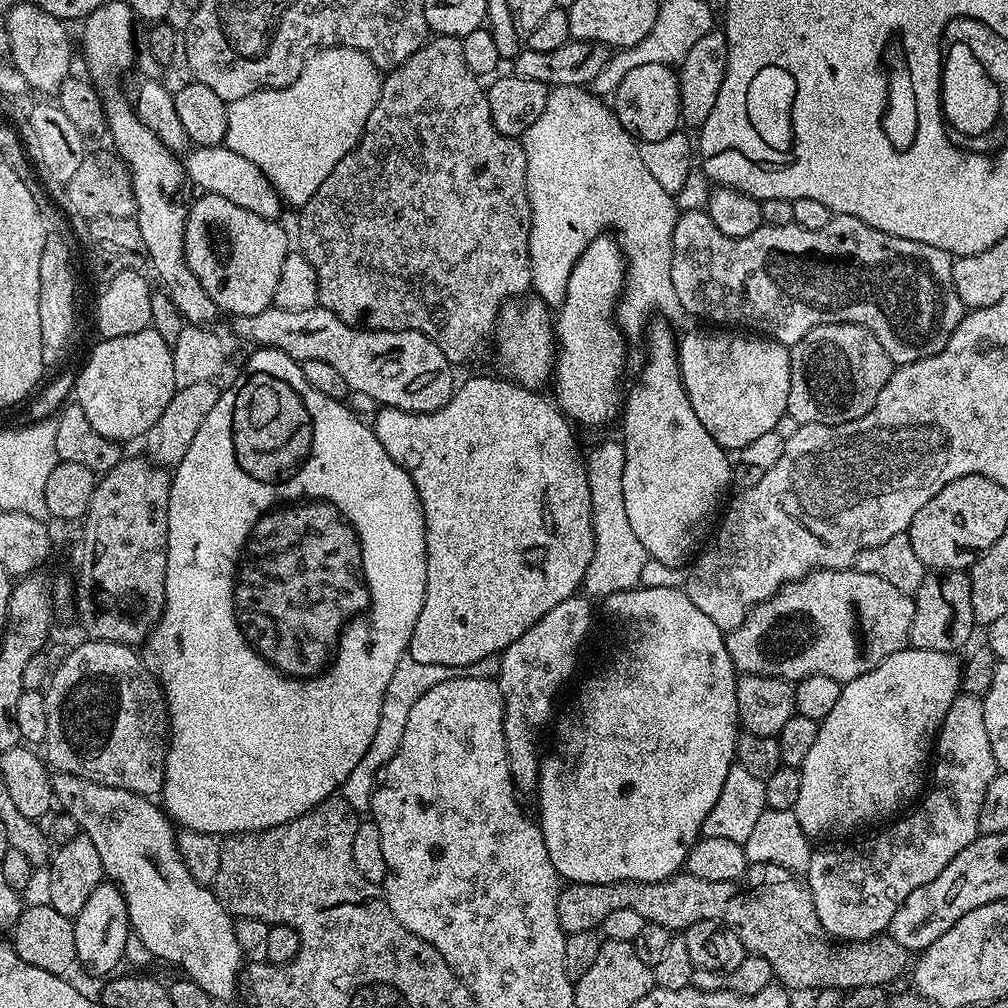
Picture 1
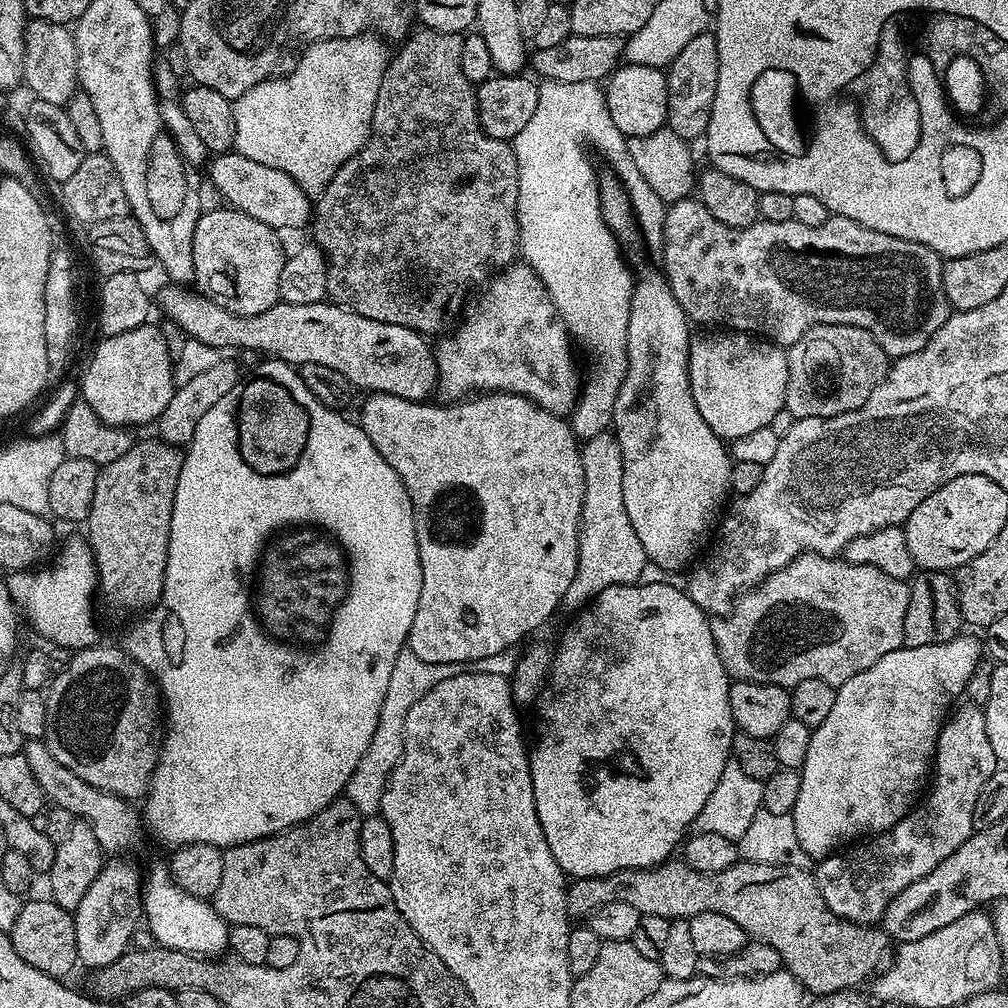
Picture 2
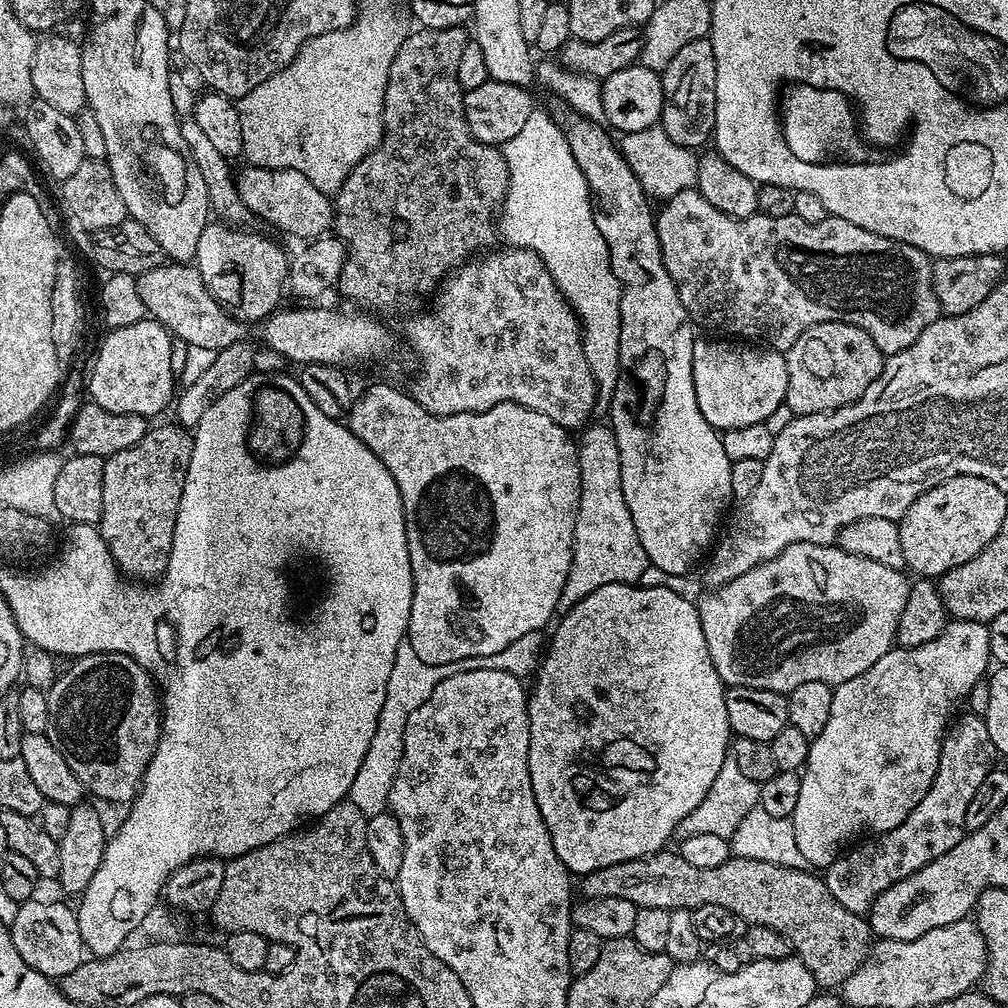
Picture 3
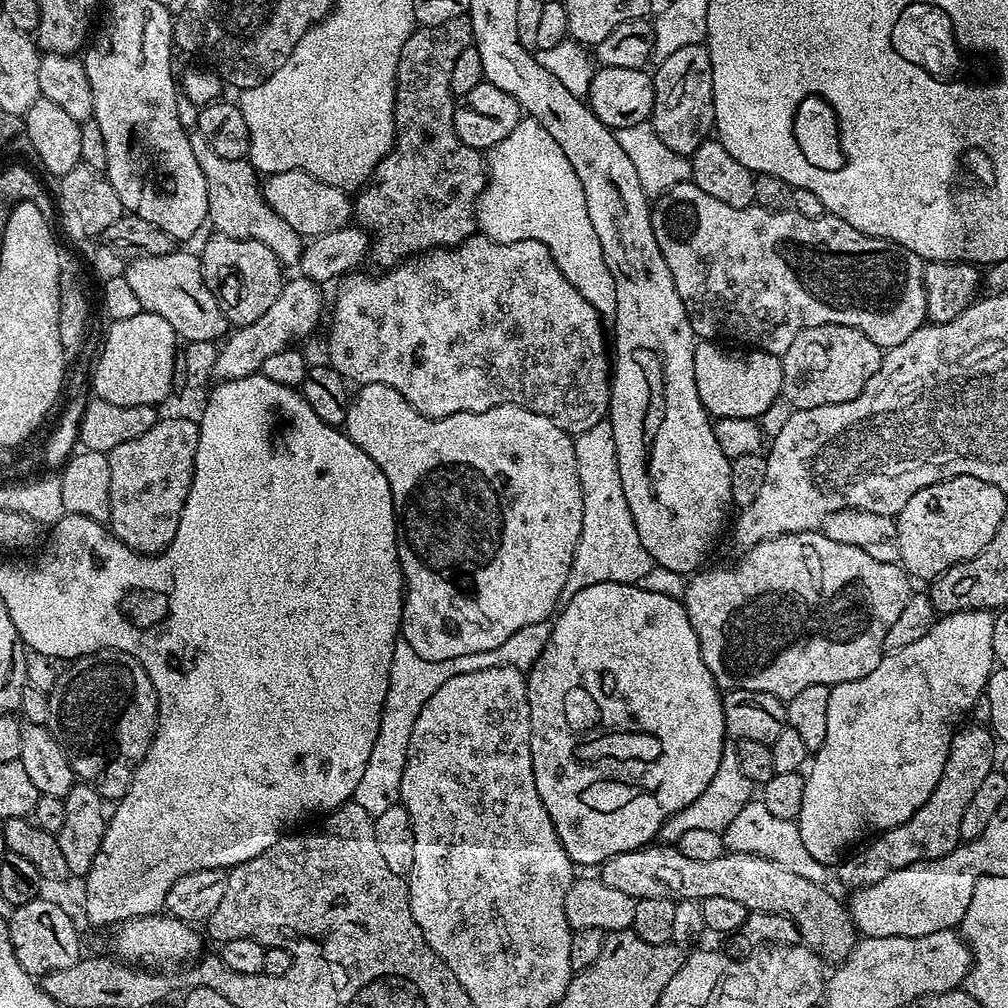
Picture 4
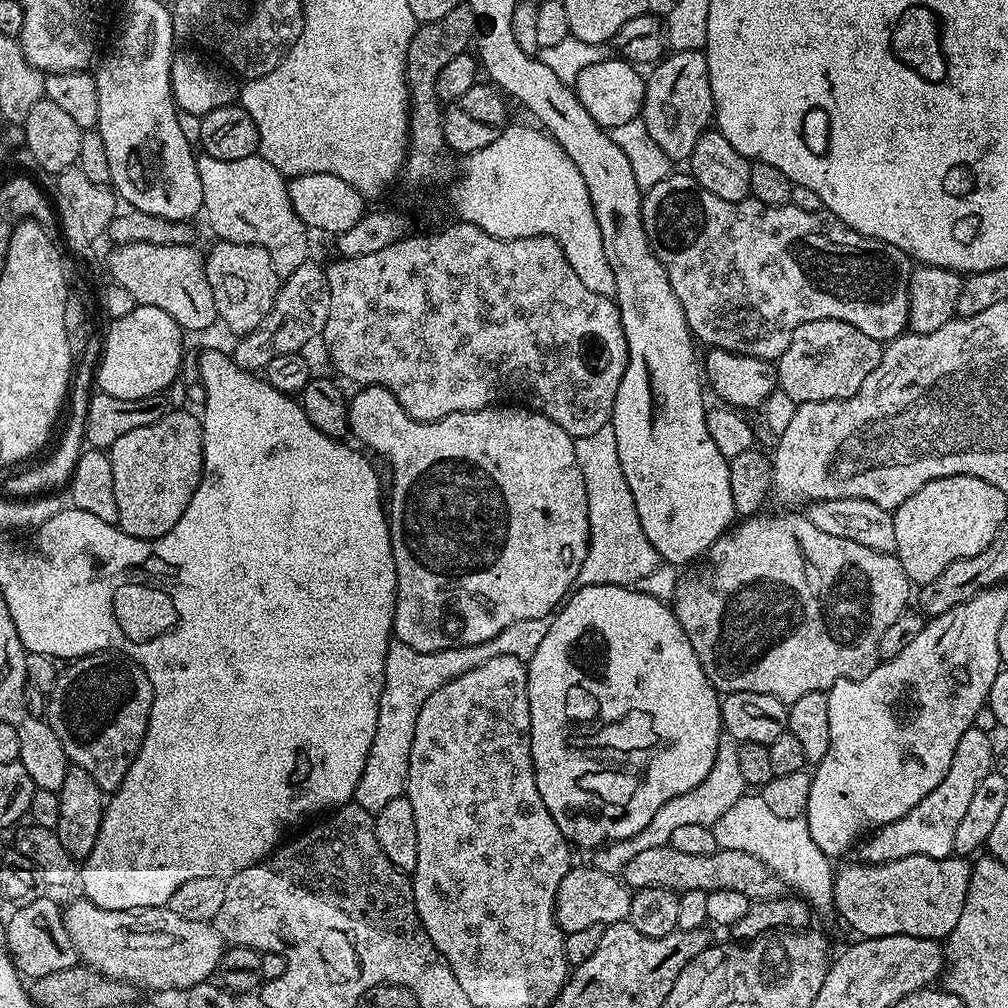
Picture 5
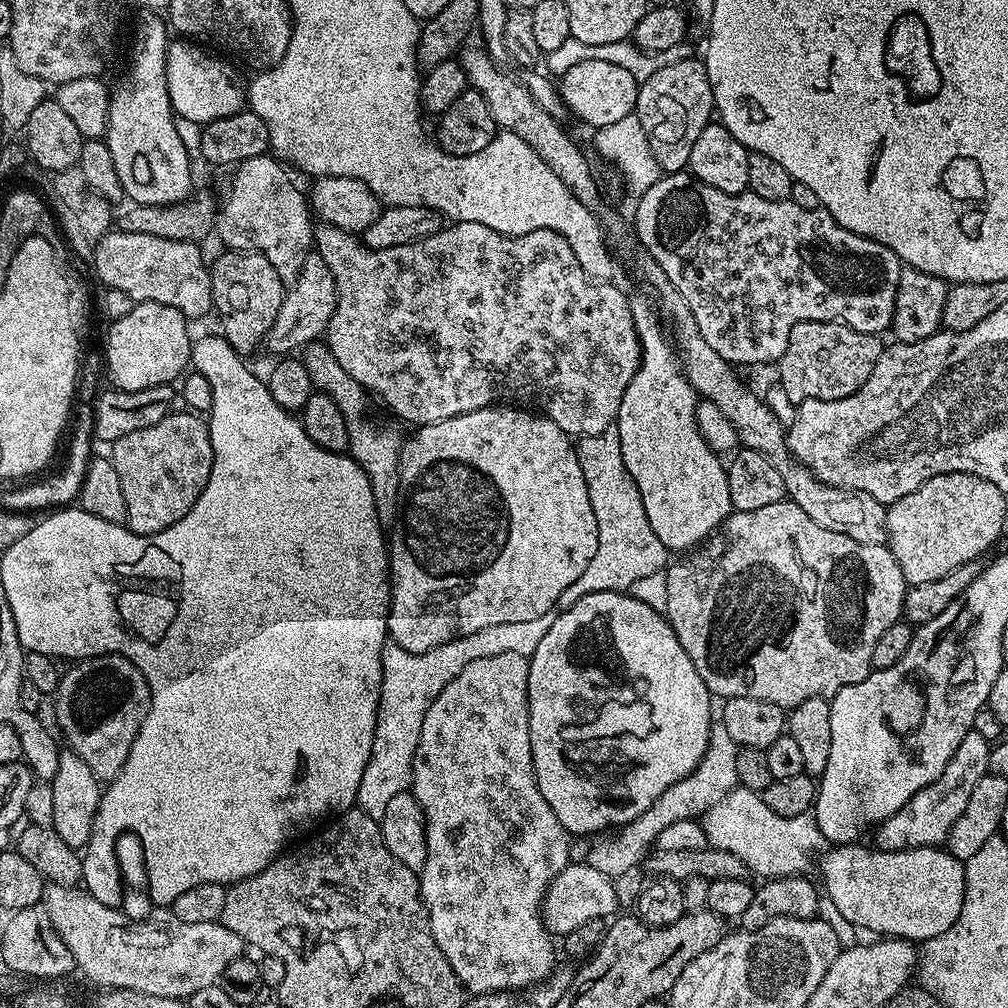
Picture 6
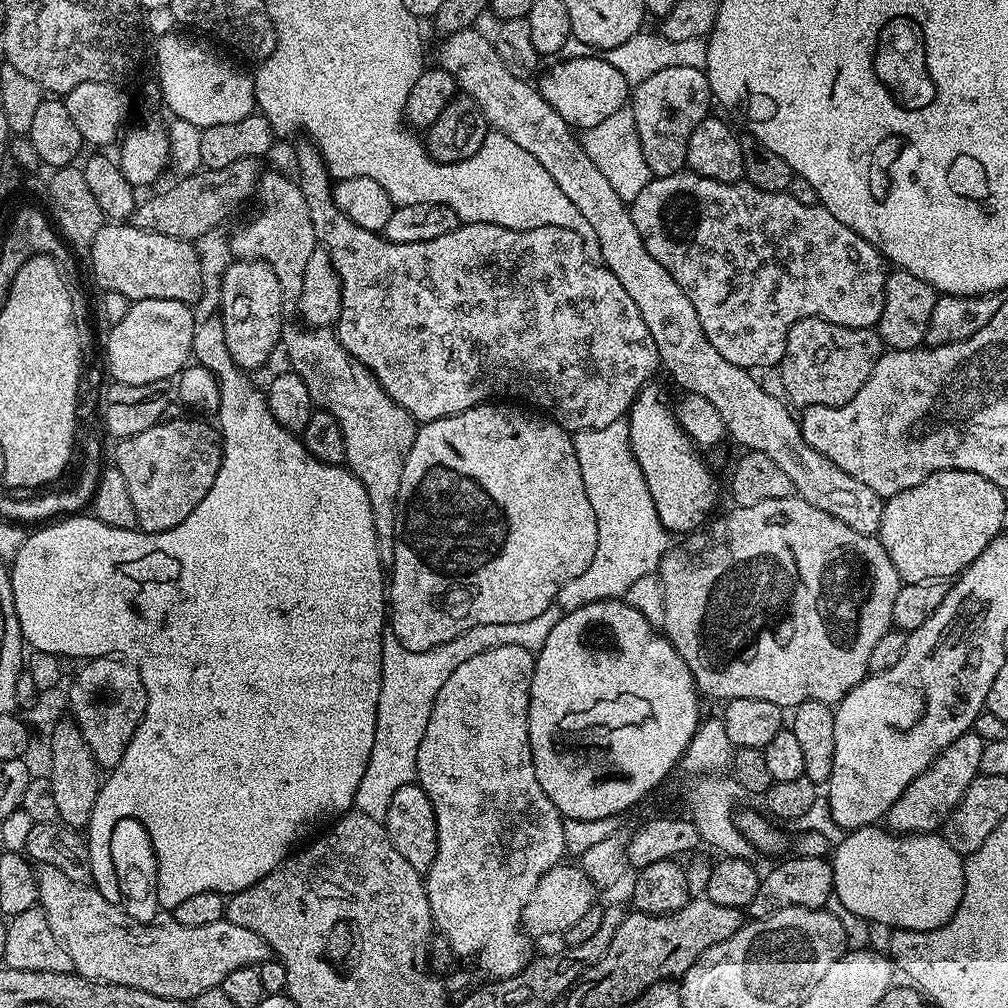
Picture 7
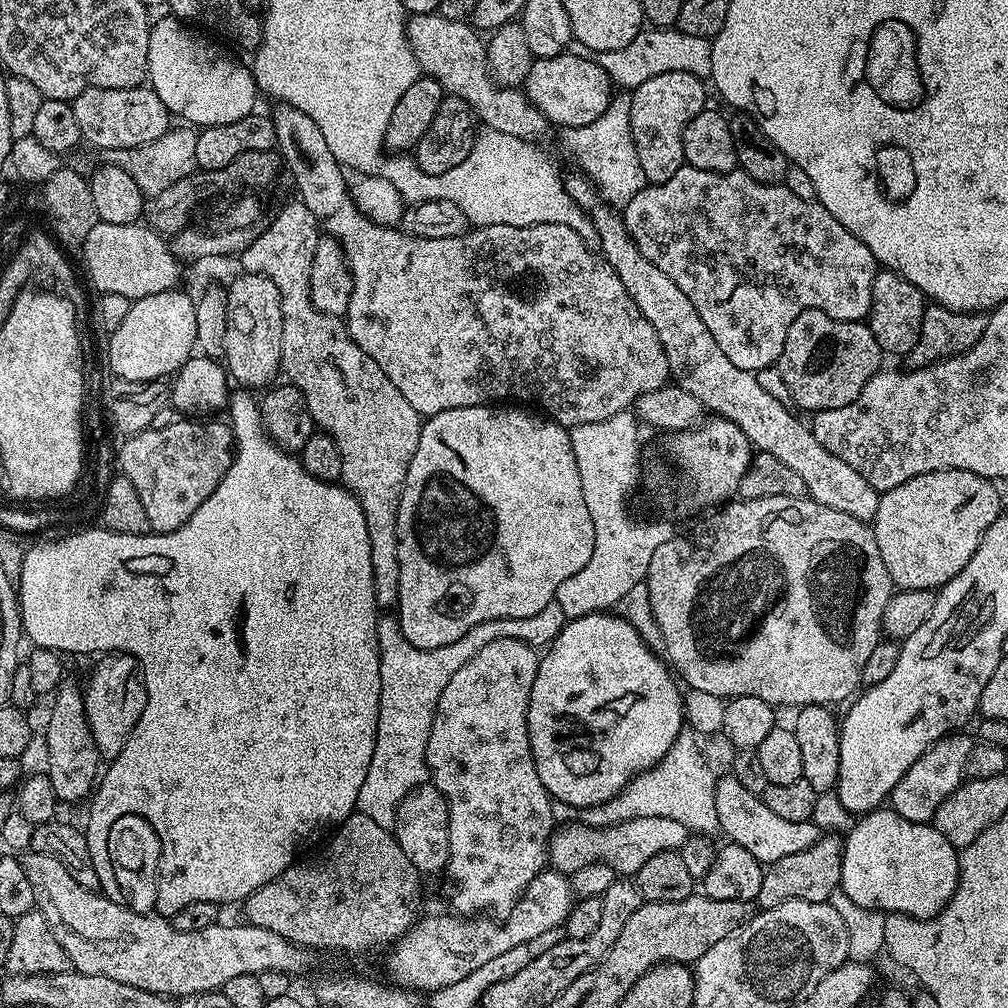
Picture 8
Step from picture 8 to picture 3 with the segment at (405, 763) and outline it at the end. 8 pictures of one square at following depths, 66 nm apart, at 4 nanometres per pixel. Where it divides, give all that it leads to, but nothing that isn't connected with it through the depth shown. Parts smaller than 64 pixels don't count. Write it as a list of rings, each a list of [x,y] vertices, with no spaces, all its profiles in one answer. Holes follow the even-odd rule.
[[[543,631],[522,634],[518,642],[510,642],[506,650],[498,650],[498,654],[466,658],[456,664],[427,664],[414,654],[407,642],[398,646],[398,654],[394,654],[394,666],[390,670],[390,682],[386,682],[386,702],[382,702],[382,714],[378,714],[378,722],[374,726],[374,738],[370,738],[370,750],[366,750],[366,758],[362,758],[362,767],[354,777],[354,786],[350,786],[346,797],[364,816],[377,816],[389,811],[388,799],[394,786],[394,778],[398,774],[398,766],[402,762],[402,750],[406,738],[406,722],[410,722],[410,714],[434,694],[434,686],[448,676],[459,672],[473,672],[479,668],[486,670],[506,670],[521,678],[531,677],[540,666],[546,651],[546,636]]]

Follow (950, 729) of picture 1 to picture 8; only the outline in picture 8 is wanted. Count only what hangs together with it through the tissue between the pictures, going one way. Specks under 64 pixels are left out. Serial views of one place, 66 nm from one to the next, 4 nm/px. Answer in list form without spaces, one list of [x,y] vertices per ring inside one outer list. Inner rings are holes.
[[[957,730],[943,736],[926,750],[926,754],[922,754],[922,758],[918,758],[918,762],[914,762],[914,766],[910,766],[910,770],[906,770],[906,774],[902,774],[890,797],[892,811],[906,818],[906,822],[926,824],[932,821],[938,806],[942,806],[942,802],[946,802],[946,798],[950,798],[950,794],[954,794],[954,790],[966,779],[966,762],[974,743],[973,737],[966,733]]]

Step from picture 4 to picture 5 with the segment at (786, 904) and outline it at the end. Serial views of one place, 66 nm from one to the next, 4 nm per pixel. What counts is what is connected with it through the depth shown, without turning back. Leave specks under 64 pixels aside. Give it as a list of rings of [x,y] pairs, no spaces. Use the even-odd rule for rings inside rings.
[[[670,846],[655,848],[654,850],[642,850],[642,854],[638,854],[638,858],[634,858],[628,863],[626,883],[632,890],[637,888],[669,888],[677,894],[690,890],[702,890],[707,893],[714,890],[738,890],[738,894],[744,894],[750,902],[775,900],[786,888],[783,882],[765,864],[758,862],[758,858],[754,858],[754,854],[746,854],[743,850],[721,848],[714,854],[682,854],[682,850],[674,850]]]

